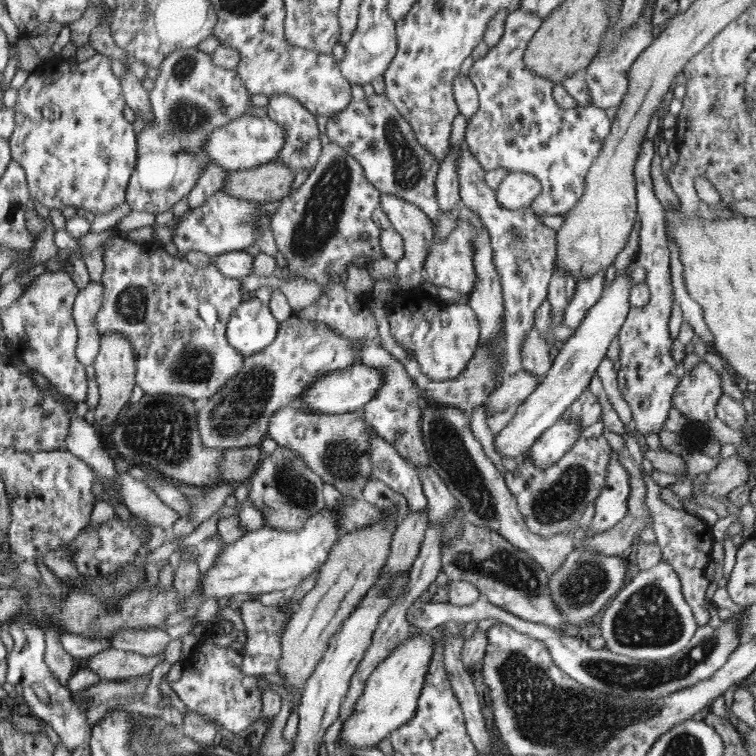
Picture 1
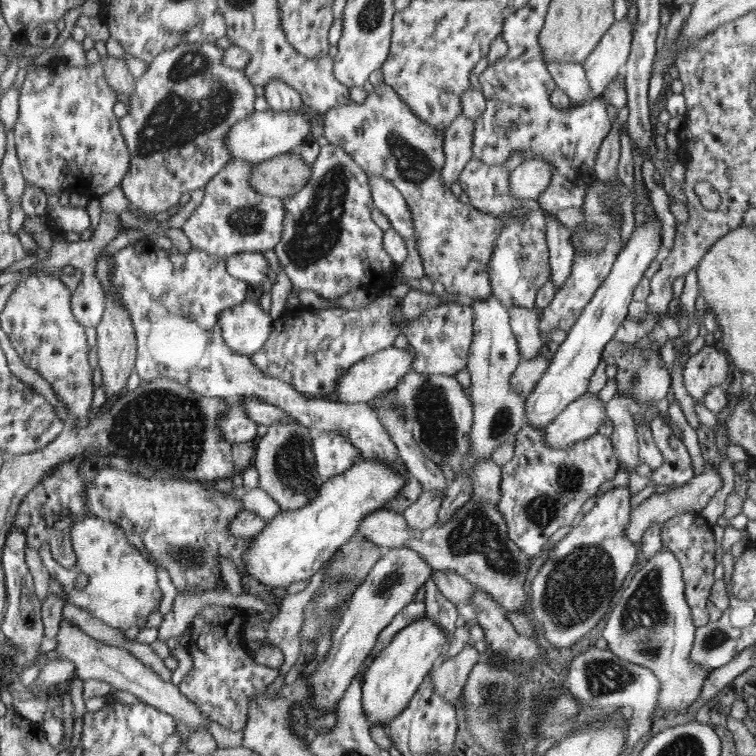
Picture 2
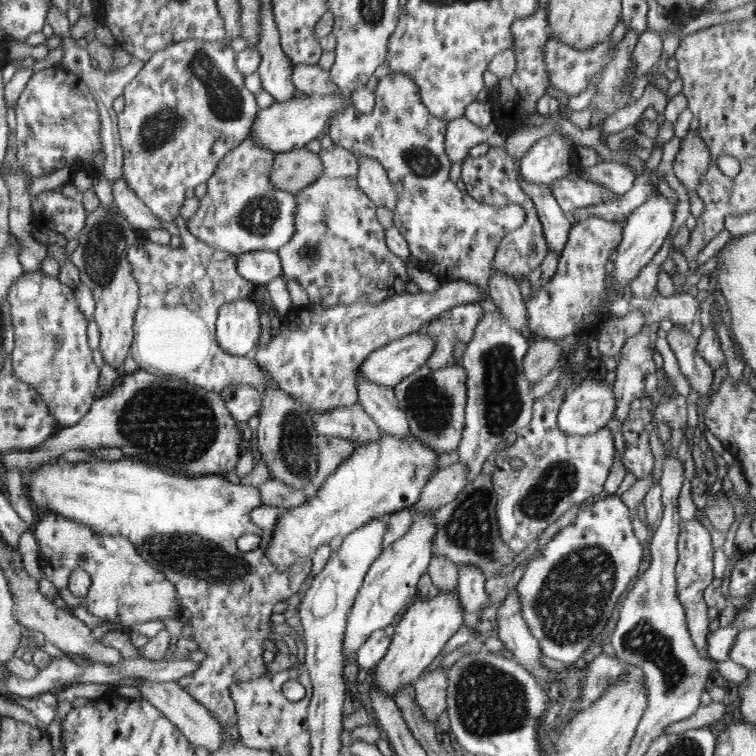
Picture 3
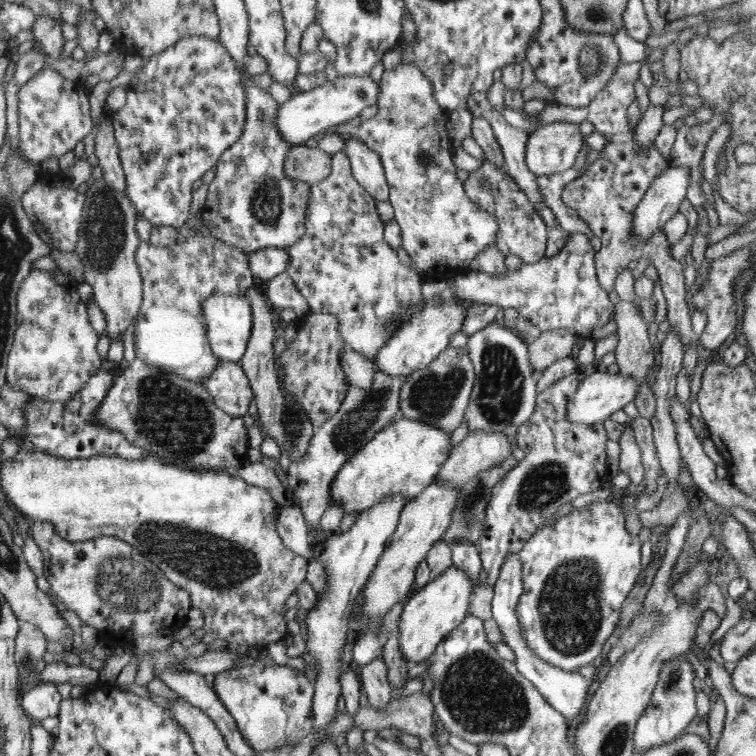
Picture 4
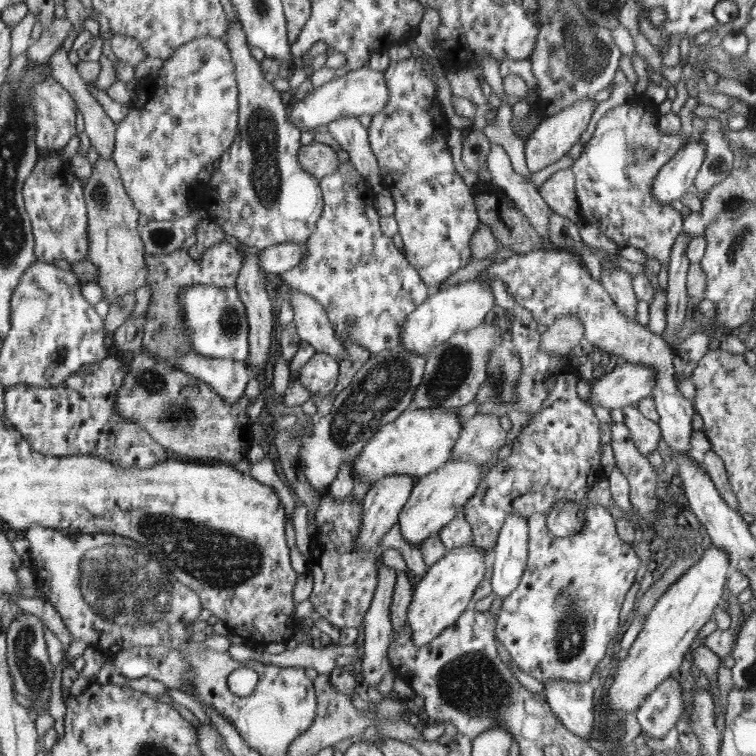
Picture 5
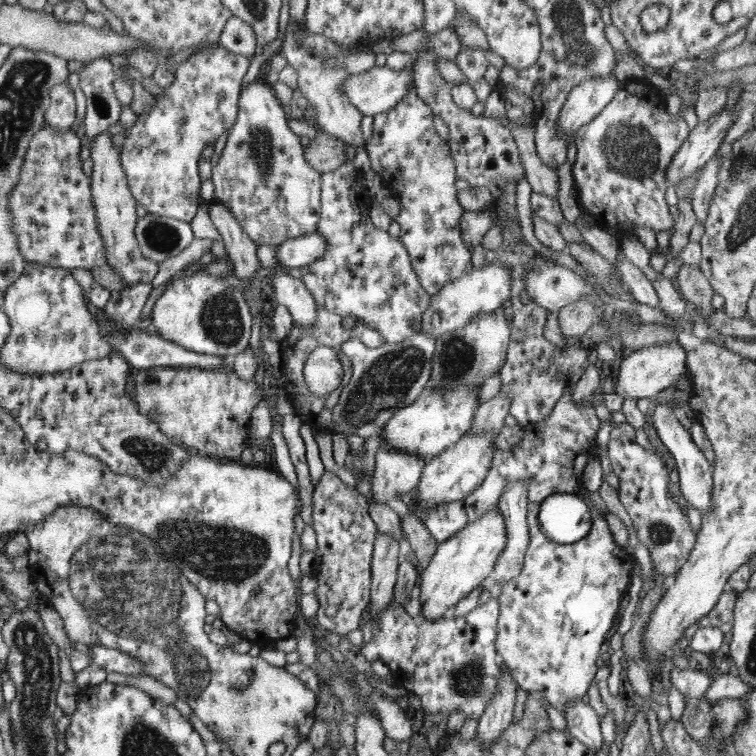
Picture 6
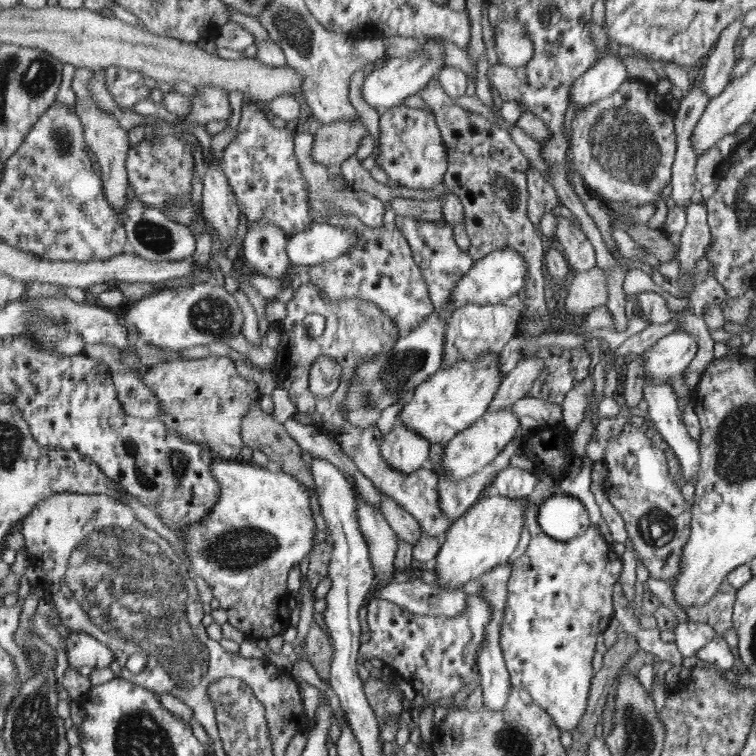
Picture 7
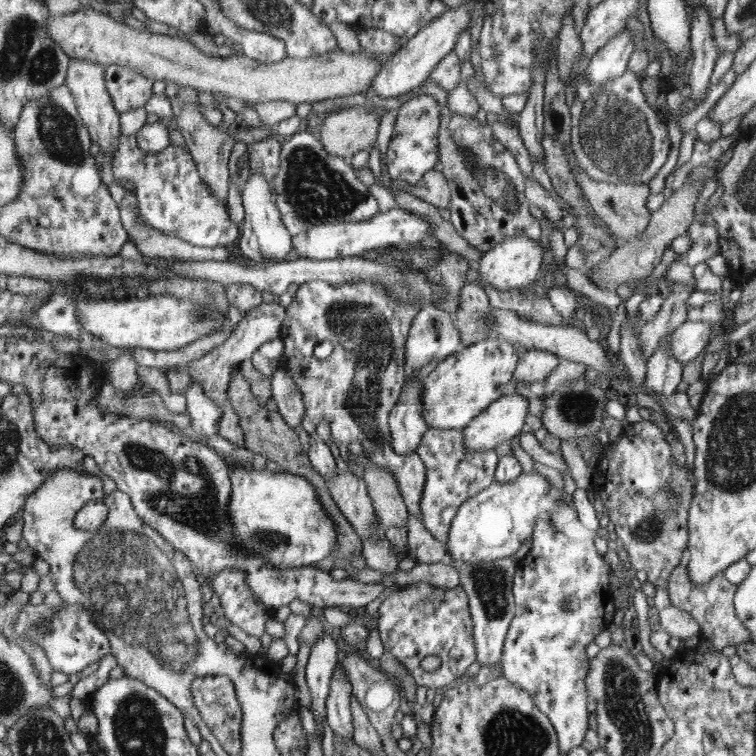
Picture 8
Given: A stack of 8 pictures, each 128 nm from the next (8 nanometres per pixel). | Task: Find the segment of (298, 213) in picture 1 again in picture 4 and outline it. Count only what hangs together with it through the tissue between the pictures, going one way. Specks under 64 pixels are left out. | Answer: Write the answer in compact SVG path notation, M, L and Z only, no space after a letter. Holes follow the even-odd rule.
M344 148L333 155L331 173L322 182L313 184L311 191L309 214L306 214L308 230L297 243L287 247L290 263L285 272L307 301L310 312L334 314L341 322L341 336L349 349L373 361L398 330L395 316L417 306L410 302L422 298L420 274L400 266L394 248L385 240L385 222L377 211L377 201L353 175L352 162Z

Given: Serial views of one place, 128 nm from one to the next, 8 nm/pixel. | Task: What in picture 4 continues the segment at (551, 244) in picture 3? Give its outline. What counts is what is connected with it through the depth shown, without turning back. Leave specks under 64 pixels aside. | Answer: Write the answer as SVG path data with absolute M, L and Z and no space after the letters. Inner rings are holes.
M486 98L486 110L474 110L471 113L474 117L486 117L490 121L494 136L503 152L506 171L521 191L529 197L533 207L537 209L545 224L549 228L559 227L556 223L554 211L542 199L540 187L536 183L536 175L525 163L525 146L529 137L528 132L511 126L504 119L503 113L498 112L491 104L488 104L488 98Z

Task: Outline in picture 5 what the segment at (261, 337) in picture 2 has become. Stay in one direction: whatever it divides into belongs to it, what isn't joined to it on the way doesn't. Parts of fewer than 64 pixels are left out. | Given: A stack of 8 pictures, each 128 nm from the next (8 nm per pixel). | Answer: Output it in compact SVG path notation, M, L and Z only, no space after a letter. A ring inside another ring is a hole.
M199 285L186 289L179 298L185 311L185 323L195 353L212 359L236 360L247 365L249 359L247 316L236 288Z

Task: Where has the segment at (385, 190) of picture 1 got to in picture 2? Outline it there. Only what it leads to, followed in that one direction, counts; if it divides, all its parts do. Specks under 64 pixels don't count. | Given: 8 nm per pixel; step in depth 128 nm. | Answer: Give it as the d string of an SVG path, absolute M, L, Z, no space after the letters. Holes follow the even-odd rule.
M383 82L374 87L362 104L351 100L325 113L326 140L345 149L368 176L382 176L402 193L412 211L412 220L416 221L414 233L418 239L418 253L425 276L432 283L443 284L446 293L453 295L489 299L493 290L488 271L495 242L508 221L522 219L526 208L496 216L480 212L470 202L458 202L450 188L444 186L442 177L445 132L421 120L392 86Z

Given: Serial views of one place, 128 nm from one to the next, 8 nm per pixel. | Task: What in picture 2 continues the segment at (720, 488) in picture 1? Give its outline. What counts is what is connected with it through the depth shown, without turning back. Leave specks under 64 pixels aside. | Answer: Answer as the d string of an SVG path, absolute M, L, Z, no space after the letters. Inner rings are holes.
M711 469L703 472L701 475L693 476L687 484L676 487L666 493L652 495L638 505L638 507L631 510L630 520L628 521L628 525L626 525L626 529L624 529L624 532L626 532L624 536L628 540L632 540L632 542L638 542L638 540L641 540L644 532L650 528L650 524L654 524L654 522L665 523L668 519L682 513L700 513L706 504L708 504L710 498L722 486L724 486L722 476L720 476L720 473L716 469Z

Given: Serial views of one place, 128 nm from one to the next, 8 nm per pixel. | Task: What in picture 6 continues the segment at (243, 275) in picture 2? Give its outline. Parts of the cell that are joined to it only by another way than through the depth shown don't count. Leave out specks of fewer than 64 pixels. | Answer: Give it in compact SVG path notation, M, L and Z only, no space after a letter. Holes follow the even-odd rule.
M315 231L309 235L285 240L278 245L278 262L290 269L302 269L322 258L327 248L326 238Z

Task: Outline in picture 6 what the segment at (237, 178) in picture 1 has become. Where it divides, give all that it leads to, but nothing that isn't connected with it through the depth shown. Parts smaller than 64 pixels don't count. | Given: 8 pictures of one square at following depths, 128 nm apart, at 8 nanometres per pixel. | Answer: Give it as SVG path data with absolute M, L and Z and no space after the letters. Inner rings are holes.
M319 131L313 142L304 146L304 156L314 169L326 174L336 171L343 162L346 162L346 146L348 144L338 136Z

